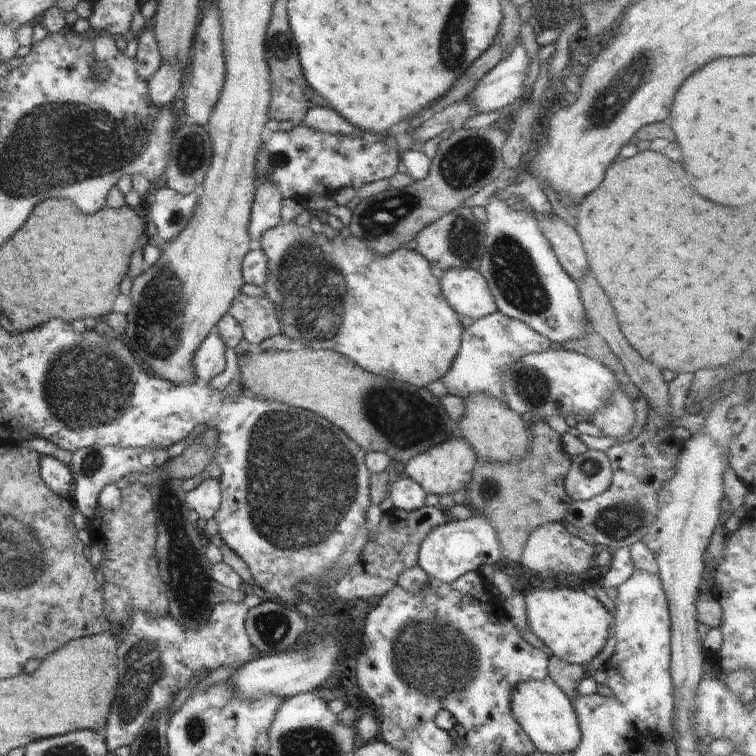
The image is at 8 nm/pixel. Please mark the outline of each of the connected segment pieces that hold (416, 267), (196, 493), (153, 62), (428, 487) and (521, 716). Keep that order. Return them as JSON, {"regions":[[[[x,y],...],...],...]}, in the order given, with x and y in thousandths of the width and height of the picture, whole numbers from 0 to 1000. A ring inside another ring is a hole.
{"regions":[[[[389,292],[370,294],[362,302],[357,302],[345,312],[343,325],[351,333],[353,341],[353,366],[349,378],[347,378],[351,389],[349,394],[361,399],[361,414],[369,423],[372,439],[381,447],[386,447],[393,456],[411,462],[434,462],[435,464],[448,466],[487,492],[540,507],[553,513],[562,512],[563,508],[574,503],[581,503],[594,491],[595,483],[606,468],[614,433],[606,425],[604,413],[587,394],[582,369],[571,361],[569,348],[550,329],[542,331],[538,327],[529,327],[516,336],[504,337],[491,329],[487,319],[466,311],[462,315],[454,315],[450,311],[450,304],[444,306],[440,315],[434,315],[427,312],[419,300],[397,299]]],[[[269,631],[263,643],[245,653],[249,669],[259,677],[259,685],[278,688],[292,665],[292,646],[286,631]]],[[[200,32],[181,52],[181,70],[176,81],[181,102],[193,111],[213,89],[213,71]]],[[[598,575],[585,585],[566,591],[561,598],[545,604],[536,612],[537,627],[550,636],[565,653],[598,655],[604,649],[614,649],[626,628],[626,619],[631,610],[628,595],[606,578]]],[[[726,894],[716,901],[685,903],[676,921],[675,934],[676,943],[709,988],[709,993],[724,999],[742,999],[757,996],[766,985],[769,963],[758,929]]]]}

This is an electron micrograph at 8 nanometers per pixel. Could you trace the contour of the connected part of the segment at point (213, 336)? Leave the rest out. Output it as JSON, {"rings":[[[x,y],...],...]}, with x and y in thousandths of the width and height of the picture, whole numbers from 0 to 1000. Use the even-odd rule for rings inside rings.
{"rings":[[[287,437],[278,438],[278,442],[265,454],[254,475],[257,508],[275,511],[278,503],[296,491],[299,460]]]}

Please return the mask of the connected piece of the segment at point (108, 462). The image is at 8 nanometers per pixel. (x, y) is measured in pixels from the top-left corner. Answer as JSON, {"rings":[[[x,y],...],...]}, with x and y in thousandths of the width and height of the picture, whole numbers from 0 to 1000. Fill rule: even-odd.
{"rings":[[[238,585],[225,590],[225,595],[216,595],[214,598],[204,598],[188,591],[160,591],[160,590],[138,590],[127,589],[111,591],[97,598],[95,610],[91,612],[91,619],[97,630],[97,646],[94,655],[94,664],[99,668],[102,675],[114,683],[116,687],[127,681],[127,672],[130,671],[130,653],[135,651],[135,646],[142,640],[151,640],[156,638],[161,630],[169,627],[198,627],[212,620],[228,603],[241,601],[246,587]]]}

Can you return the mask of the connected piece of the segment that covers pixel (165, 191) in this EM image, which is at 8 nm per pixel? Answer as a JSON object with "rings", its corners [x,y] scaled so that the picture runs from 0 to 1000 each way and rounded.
{"rings":[[[209,245],[204,267],[194,284],[196,291],[201,291],[209,304],[204,317],[224,319],[243,304],[257,276],[261,275],[263,257],[263,250],[251,257],[239,258],[220,245]]]}

